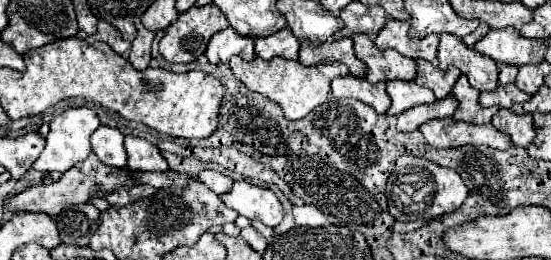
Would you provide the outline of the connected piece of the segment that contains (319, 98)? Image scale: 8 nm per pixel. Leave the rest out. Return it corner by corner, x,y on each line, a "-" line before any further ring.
234,55
230,59
230,69
236,75
238,81
242,81
250,91
256,91
272,101
276,101
286,119
302,119
306,117
314,107
318,107
320,103
324,103
330,95
330,81
334,77
344,77
348,75
348,67
340,65
340,63
324,63
324,65
314,65
314,67
304,67
298,61
290,61
290,59
282,59
282,57
274,57
270,61
264,61
260,57
252,59
252,61
244,61
238,55

